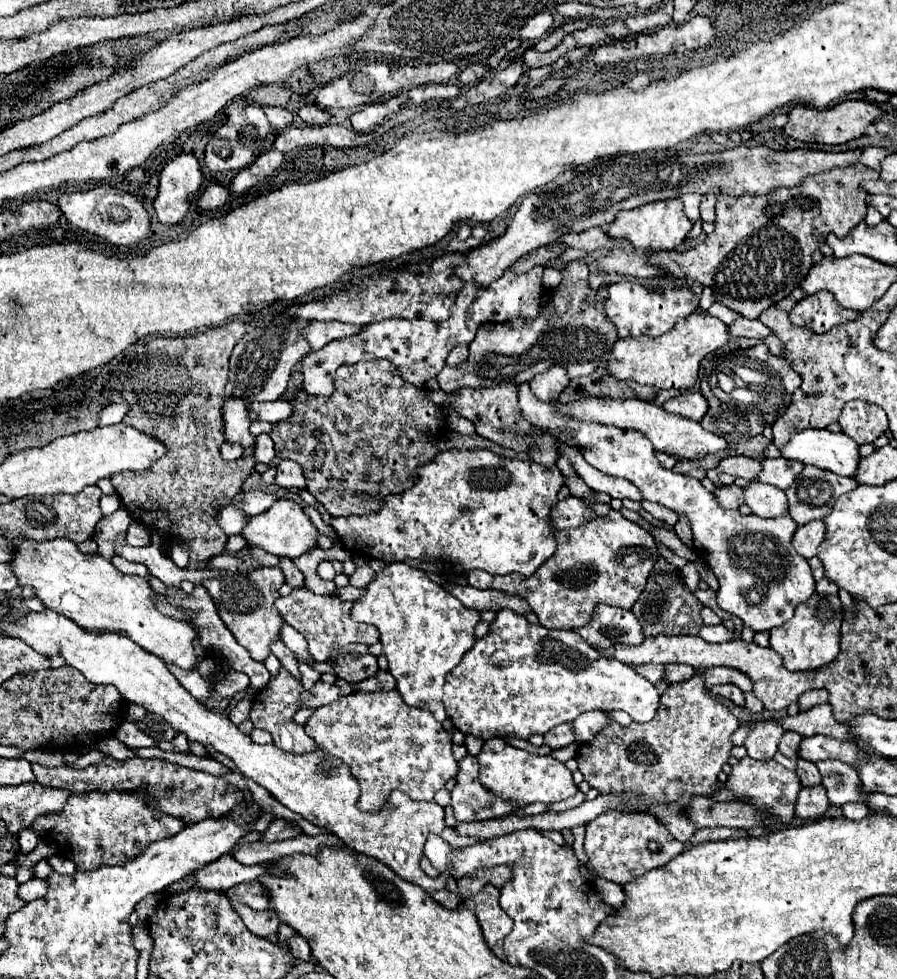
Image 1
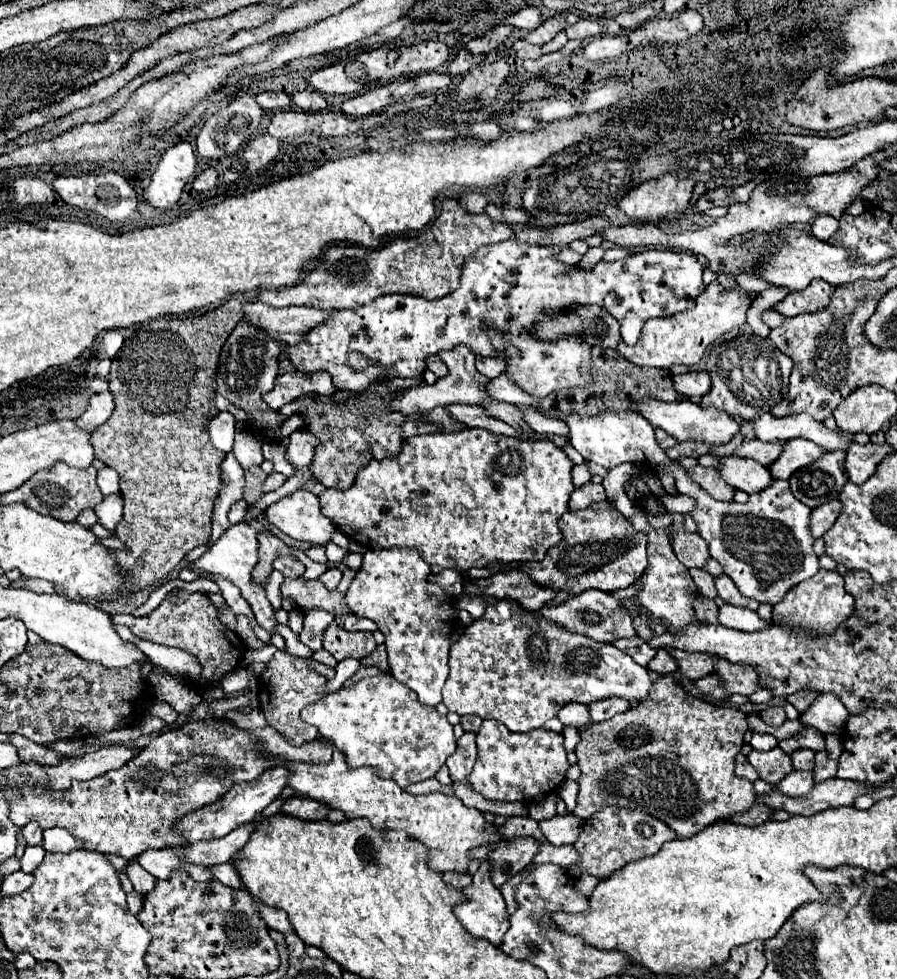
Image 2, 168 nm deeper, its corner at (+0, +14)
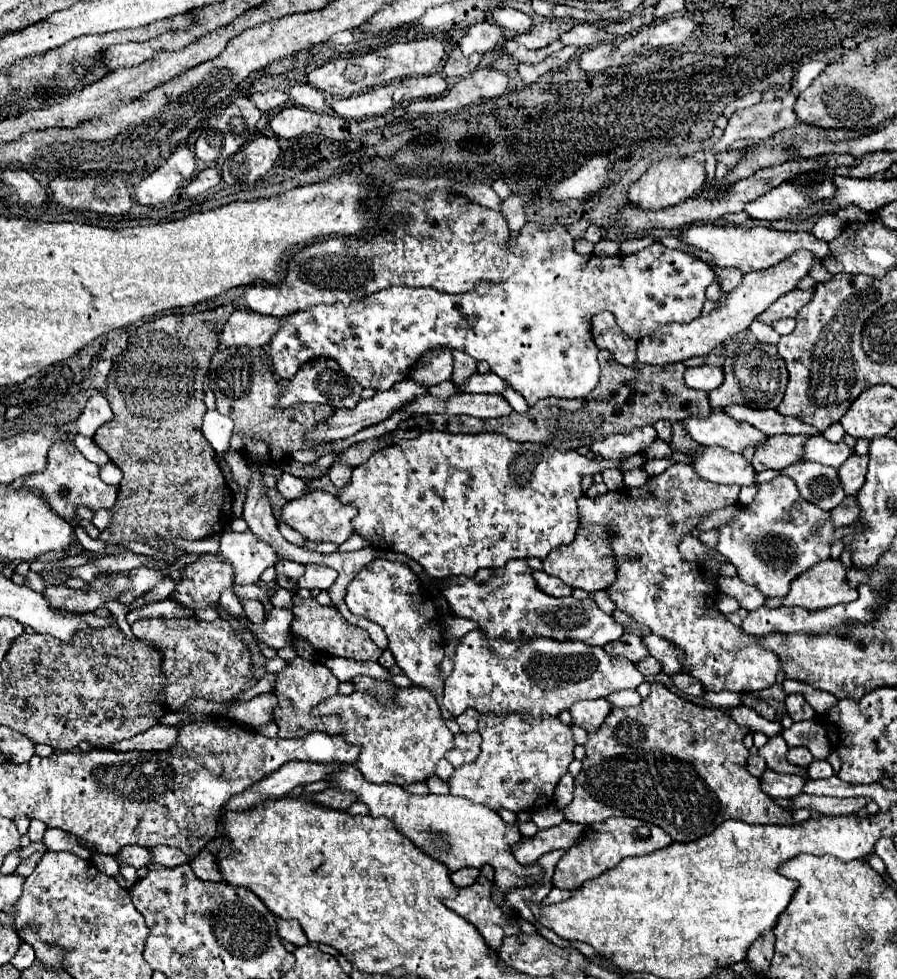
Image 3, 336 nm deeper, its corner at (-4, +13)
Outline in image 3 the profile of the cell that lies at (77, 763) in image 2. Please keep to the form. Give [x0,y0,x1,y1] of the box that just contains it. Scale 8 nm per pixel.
[106,725,178,751]

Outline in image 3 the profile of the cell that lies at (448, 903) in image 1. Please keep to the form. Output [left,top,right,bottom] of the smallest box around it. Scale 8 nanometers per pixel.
[450,869,478,887]

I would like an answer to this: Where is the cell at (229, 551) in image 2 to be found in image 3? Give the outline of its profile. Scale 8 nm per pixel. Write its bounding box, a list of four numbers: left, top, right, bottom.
[218,531,280,585]

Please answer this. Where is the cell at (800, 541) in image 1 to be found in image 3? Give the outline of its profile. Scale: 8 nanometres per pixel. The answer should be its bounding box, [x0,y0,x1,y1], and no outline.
[830,497,858,529]

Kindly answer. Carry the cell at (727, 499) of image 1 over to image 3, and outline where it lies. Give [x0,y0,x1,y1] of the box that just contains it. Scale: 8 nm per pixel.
[578,463,780,693]

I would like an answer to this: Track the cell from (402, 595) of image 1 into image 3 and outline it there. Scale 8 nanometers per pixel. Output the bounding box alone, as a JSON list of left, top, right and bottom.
[344,559,444,697]

